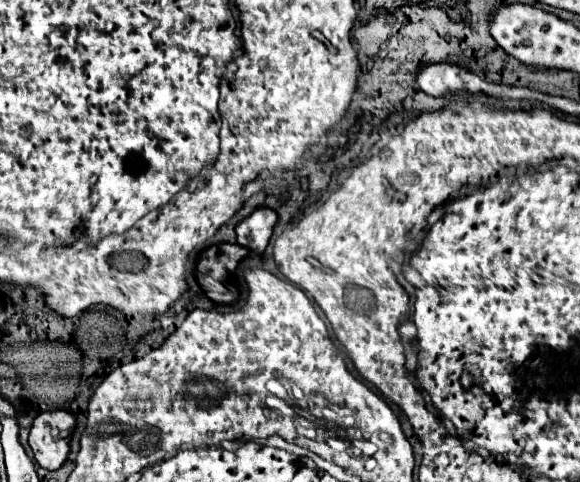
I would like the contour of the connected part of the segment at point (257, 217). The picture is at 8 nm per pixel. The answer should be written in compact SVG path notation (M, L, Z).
M256 208L248 218L238 222L238 226L236 226L238 244L262 254L272 236L272 228L276 226L276 220L278 220L278 216L274 210Z

